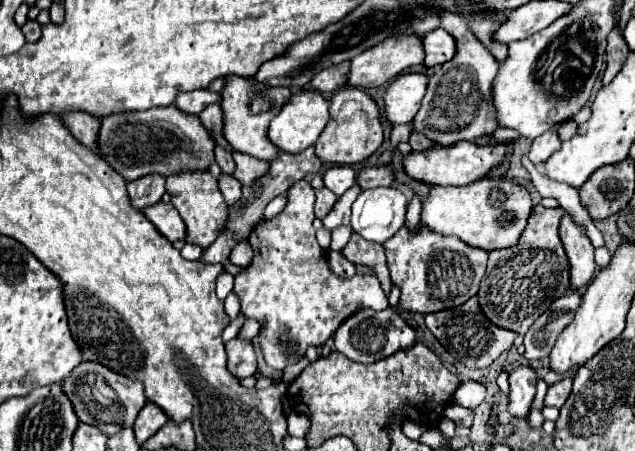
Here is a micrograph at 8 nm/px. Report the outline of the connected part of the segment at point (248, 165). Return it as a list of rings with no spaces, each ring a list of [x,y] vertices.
[[[234,153],[234,161],[236,161],[234,177],[236,177],[242,185],[256,183],[256,181],[262,179],[262,175],[266,175],[266,171],[268,171],[268,163],[266,163],[266,161],[254,159],[254,157],[244,155],[244,153]]]

